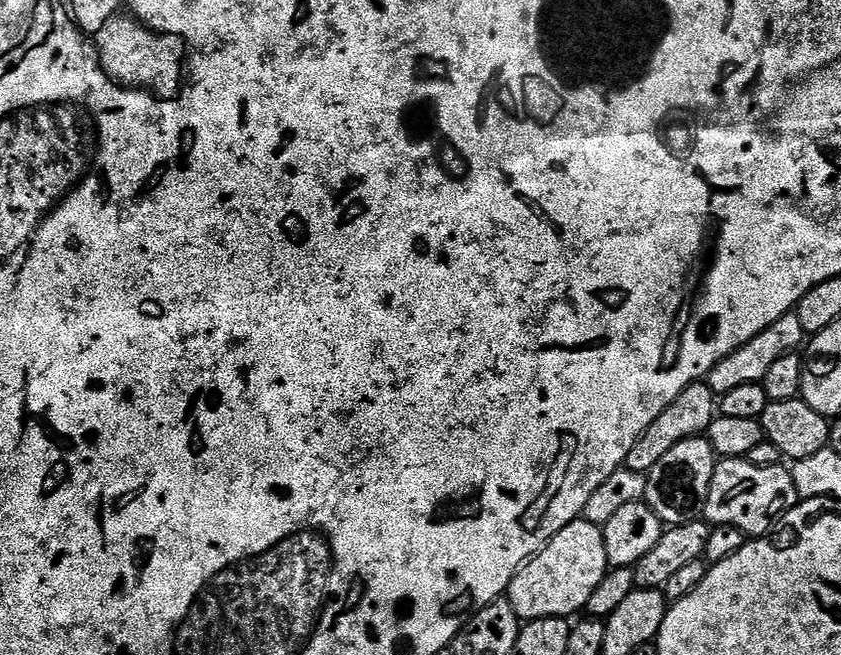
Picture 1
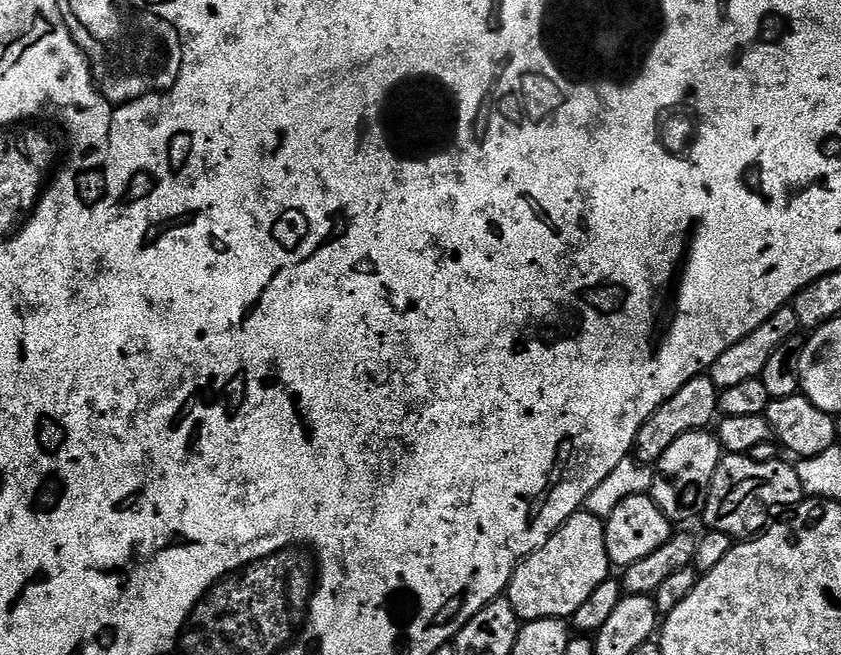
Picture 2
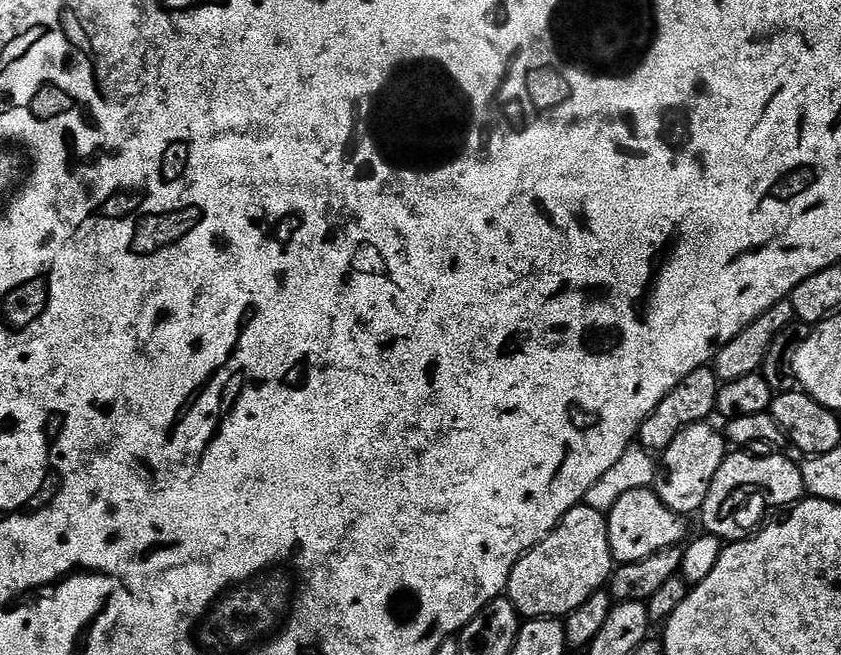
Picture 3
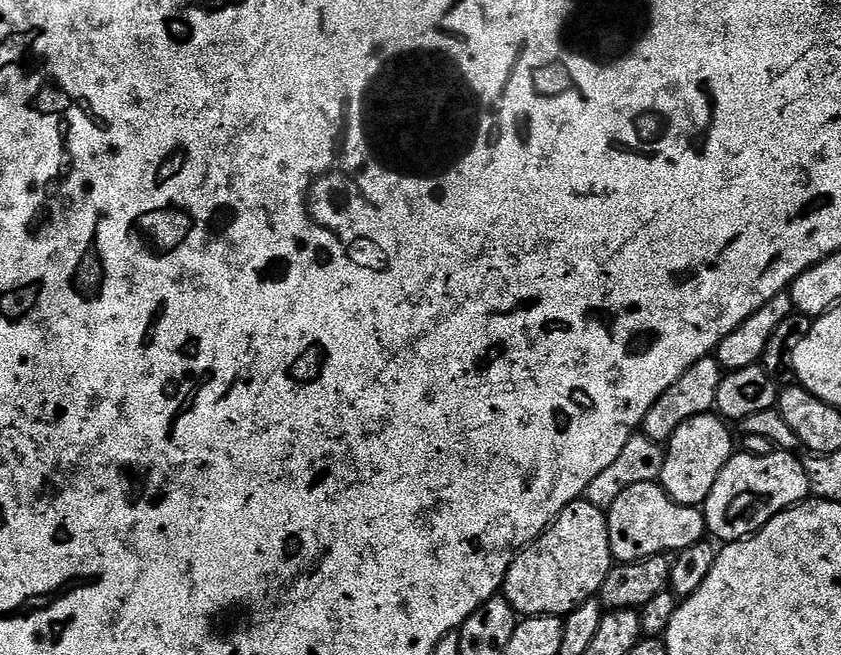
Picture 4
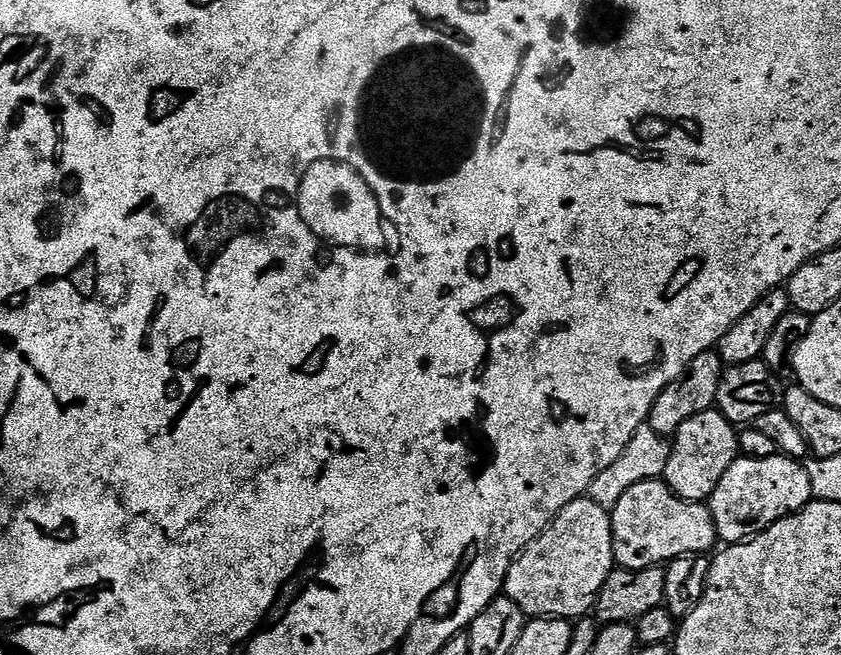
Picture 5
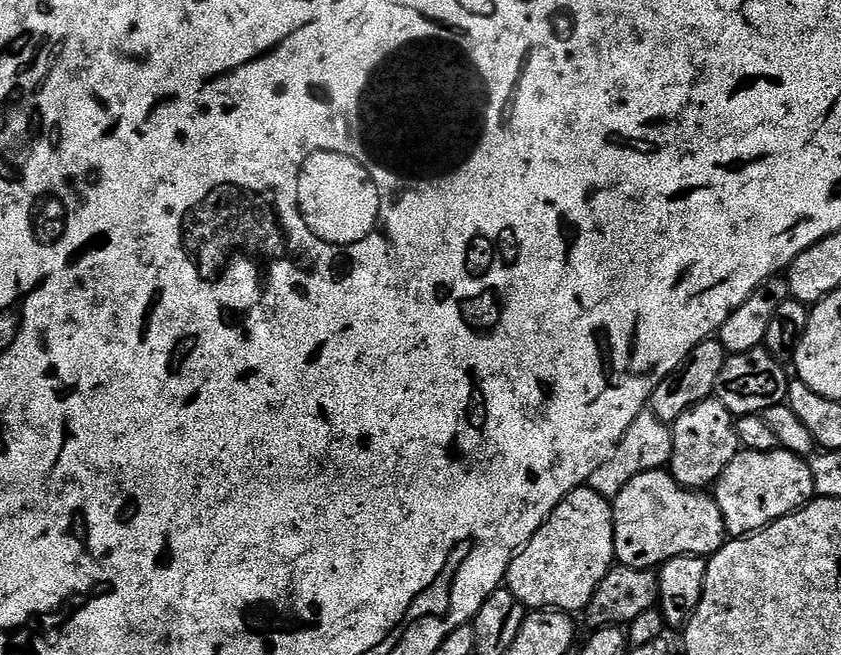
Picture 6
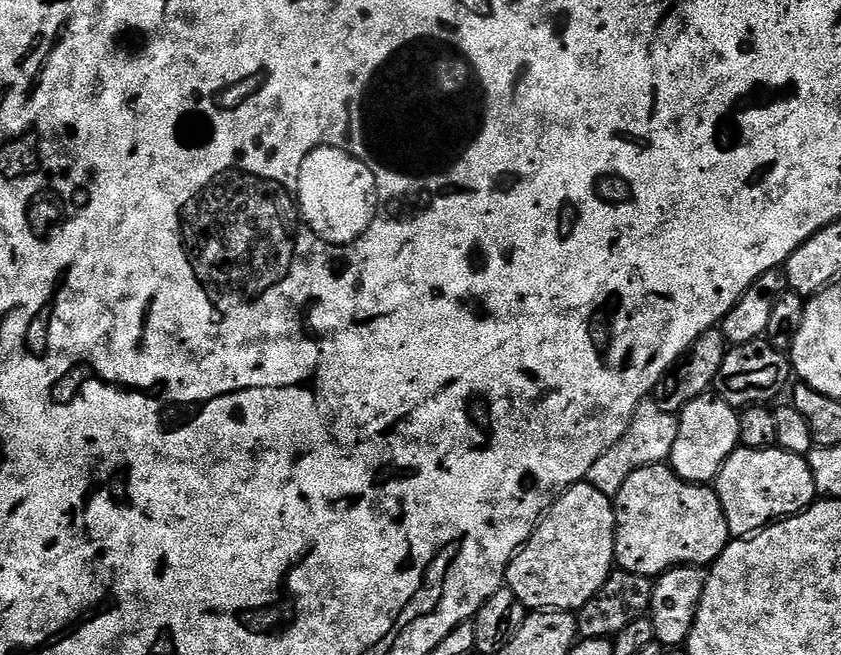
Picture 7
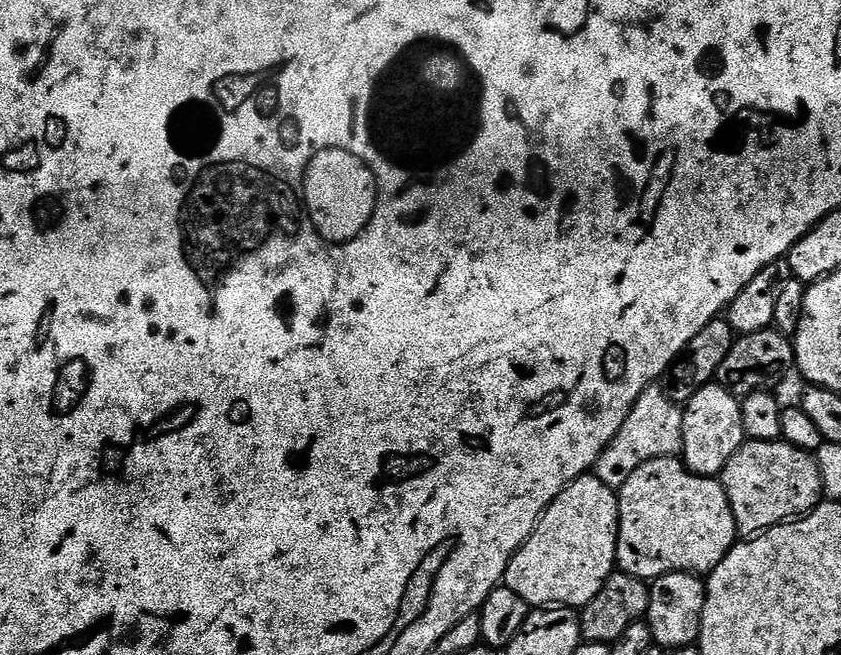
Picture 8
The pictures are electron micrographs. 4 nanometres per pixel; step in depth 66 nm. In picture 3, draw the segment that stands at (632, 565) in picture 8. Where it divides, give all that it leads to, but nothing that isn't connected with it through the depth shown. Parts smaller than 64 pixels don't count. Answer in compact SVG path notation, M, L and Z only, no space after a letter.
M652 488L630 490L624 497L618 498L618 502L614 502L614 506L606 515L610 550L617 565L650 558L656 552L677 547L685 539L685 517L667 508L660 495Z

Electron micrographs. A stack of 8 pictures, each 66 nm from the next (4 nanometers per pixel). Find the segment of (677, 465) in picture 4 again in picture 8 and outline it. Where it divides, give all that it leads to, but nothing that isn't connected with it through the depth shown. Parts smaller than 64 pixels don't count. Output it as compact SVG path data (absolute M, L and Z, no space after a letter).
M718 383L707 384L683 405L682 422L682 459L694 474L699 476L719 477L724 468L734 458L734 454L746 443L742 426L740 400L730 390Z

